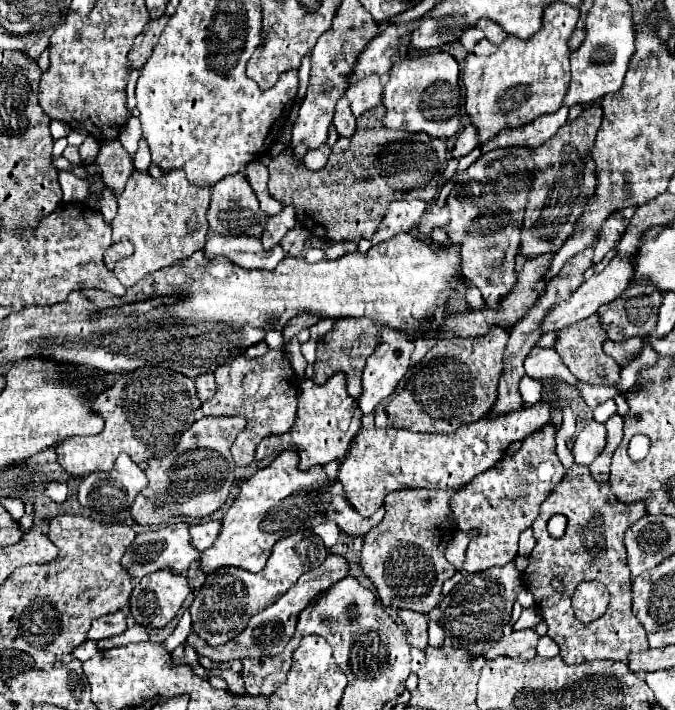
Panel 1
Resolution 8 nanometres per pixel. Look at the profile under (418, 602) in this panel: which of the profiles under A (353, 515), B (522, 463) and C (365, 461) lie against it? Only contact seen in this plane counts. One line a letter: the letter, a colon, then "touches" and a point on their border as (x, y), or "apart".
A: touches (378, 523)
B: touches (450, 511)
C: touches (416, 487)

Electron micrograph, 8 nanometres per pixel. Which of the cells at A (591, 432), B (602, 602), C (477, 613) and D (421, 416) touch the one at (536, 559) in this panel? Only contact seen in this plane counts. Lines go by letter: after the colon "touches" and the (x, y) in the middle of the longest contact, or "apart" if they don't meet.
A: touches (581, 464)
B: touches (603, 612)
C: touches (522, 580)
D: apart

